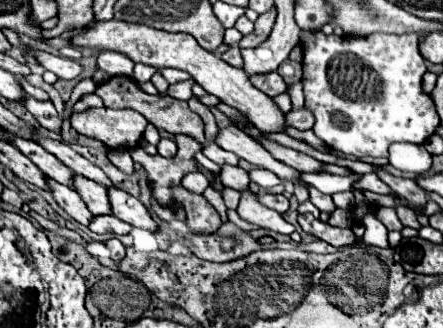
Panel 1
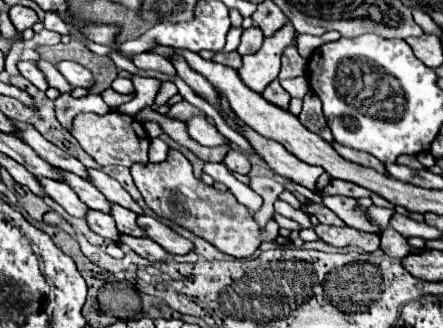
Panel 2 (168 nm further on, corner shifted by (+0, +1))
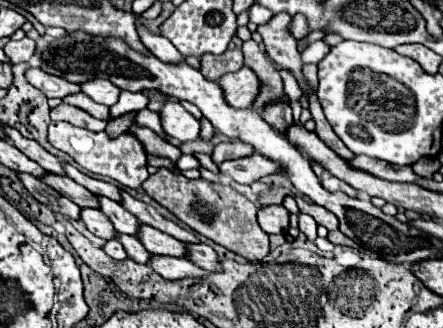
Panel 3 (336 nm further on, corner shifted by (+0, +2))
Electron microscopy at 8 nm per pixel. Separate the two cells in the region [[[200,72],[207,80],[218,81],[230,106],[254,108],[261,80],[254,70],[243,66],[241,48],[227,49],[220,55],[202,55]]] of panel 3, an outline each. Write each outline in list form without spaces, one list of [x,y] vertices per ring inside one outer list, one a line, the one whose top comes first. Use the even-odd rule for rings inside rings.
[[[241,48],[225,50],[220,55],[206,54],[201,56],[200,72],[207,80],[217,81],[227,73],[234,73],[243,68],[243,52]]]
[[[243,66],[237,72],[224,74],[217,81],[230,106],[241,109],[254,108],[254,102],[260,94],[261,81],[254,70]]]

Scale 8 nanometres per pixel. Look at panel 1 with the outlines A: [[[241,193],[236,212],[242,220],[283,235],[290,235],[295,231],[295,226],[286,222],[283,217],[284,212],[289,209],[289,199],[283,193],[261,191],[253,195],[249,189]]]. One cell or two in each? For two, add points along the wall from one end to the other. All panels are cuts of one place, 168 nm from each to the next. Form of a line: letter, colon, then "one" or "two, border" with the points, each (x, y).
A: two, border (255, 195), (264, 205), (278, 211), (282, 215)

